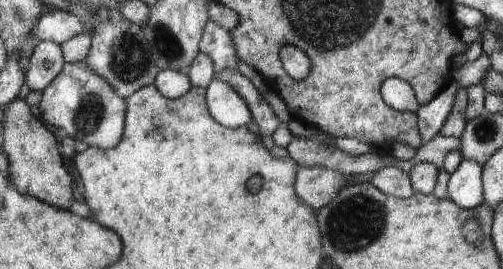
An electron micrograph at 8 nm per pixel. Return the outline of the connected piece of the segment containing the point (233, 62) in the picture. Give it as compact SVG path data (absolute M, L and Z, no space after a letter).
M210 20L201 48L202 52L213 56L218 72L225 72L229 68L234 68L239 72L237 44L235 44L232 31L227 30L225 26L219 26L215 20Z

